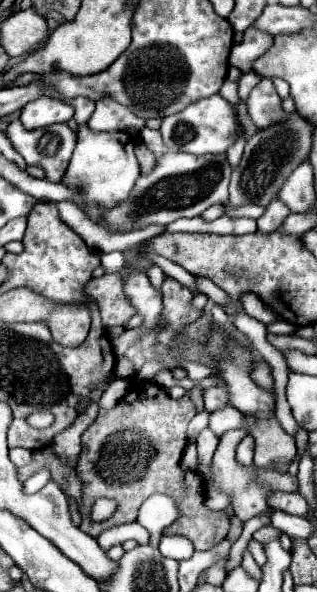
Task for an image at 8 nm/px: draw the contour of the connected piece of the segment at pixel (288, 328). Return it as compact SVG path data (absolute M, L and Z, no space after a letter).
M279 320L273 324L267 324L267 332L269 334L291 334L291 332L295 332L295 326L285 320Z

